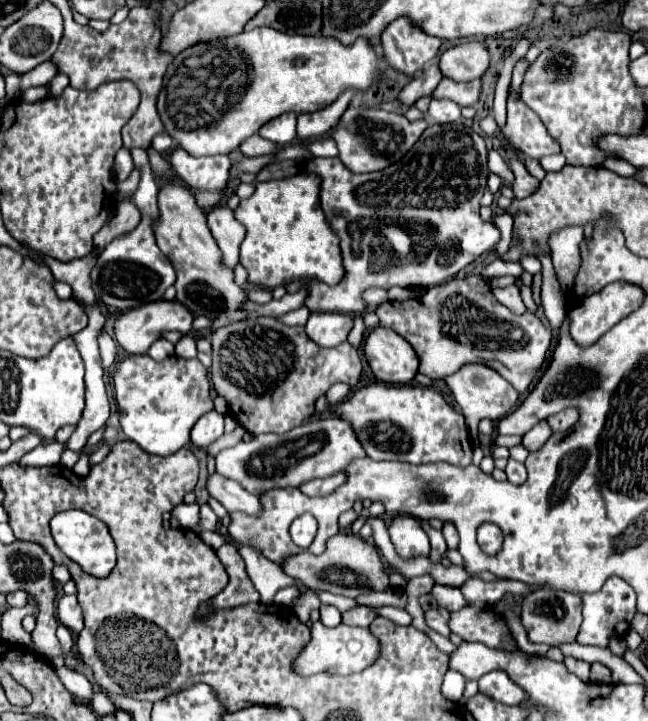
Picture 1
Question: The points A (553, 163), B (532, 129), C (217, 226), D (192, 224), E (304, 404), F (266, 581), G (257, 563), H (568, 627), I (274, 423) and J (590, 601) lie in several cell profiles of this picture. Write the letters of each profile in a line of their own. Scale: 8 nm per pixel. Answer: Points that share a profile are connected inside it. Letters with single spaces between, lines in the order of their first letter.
A
B
C
D
E I
F G
H
J

